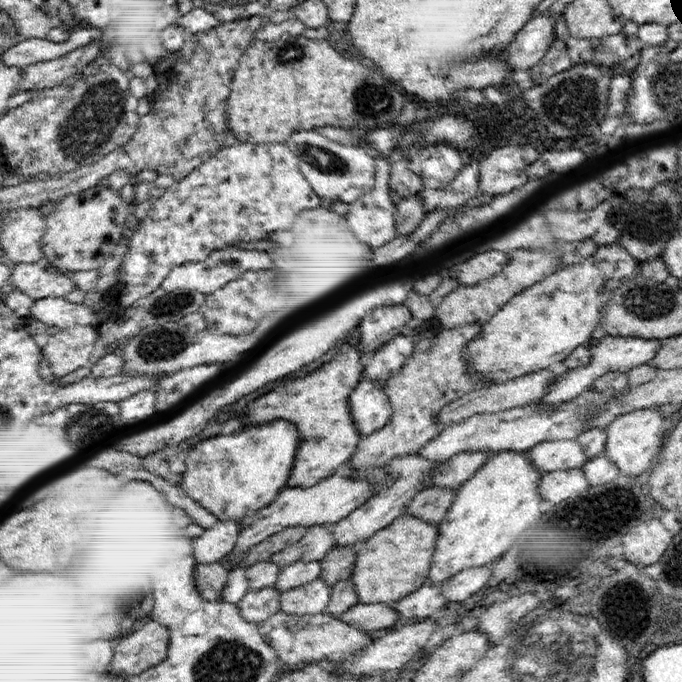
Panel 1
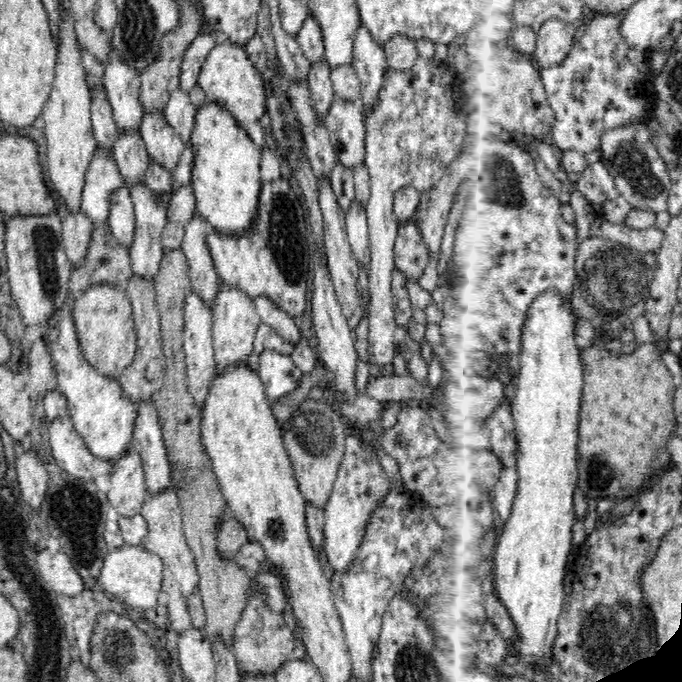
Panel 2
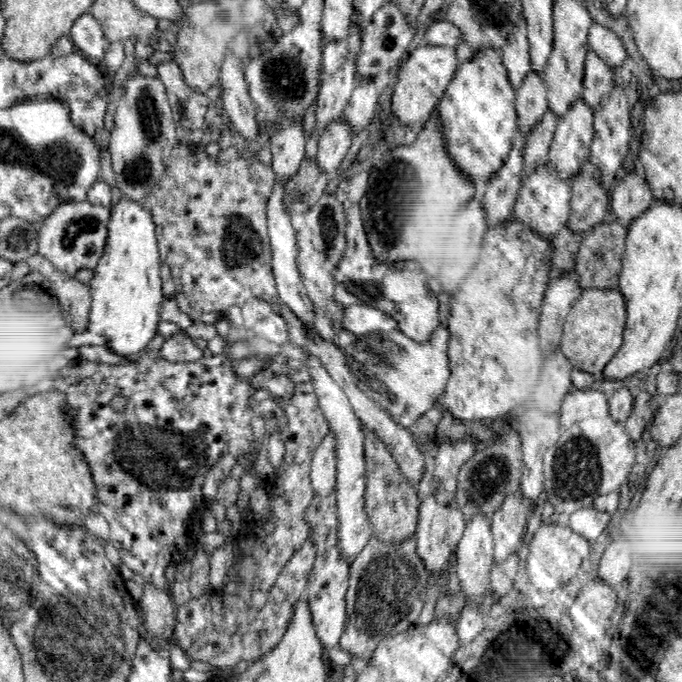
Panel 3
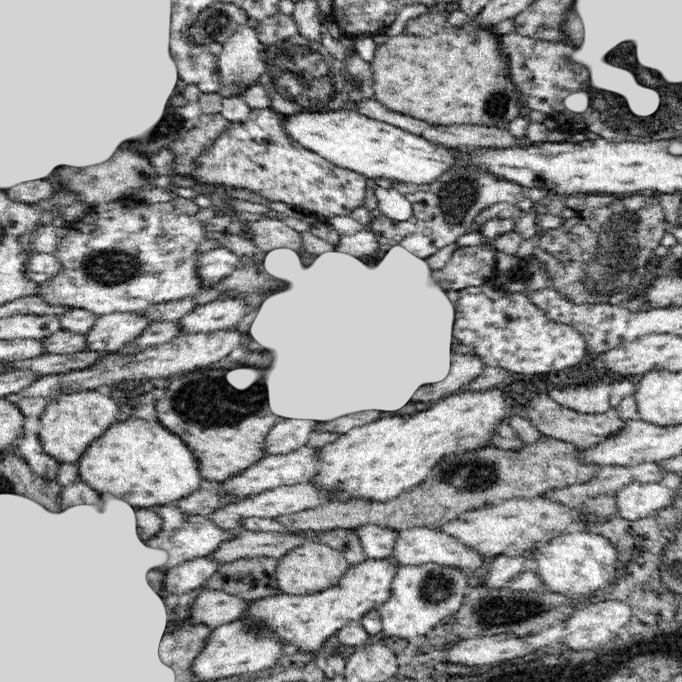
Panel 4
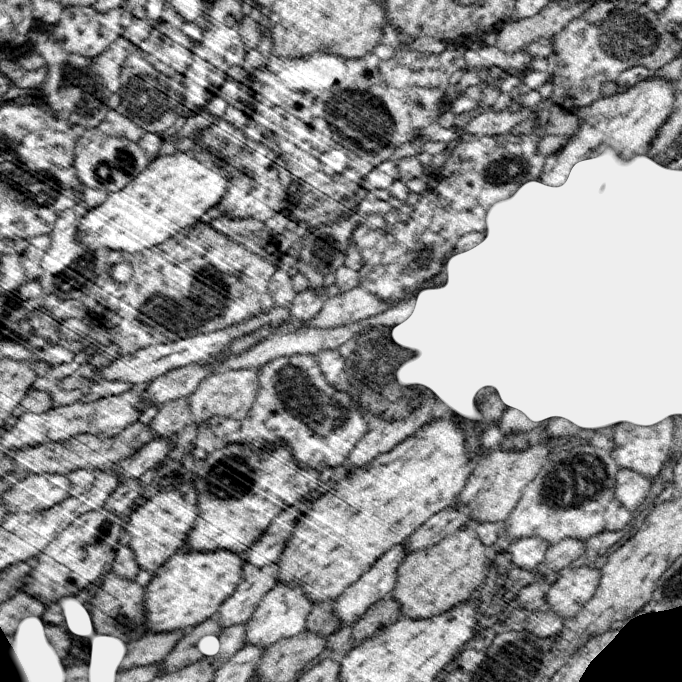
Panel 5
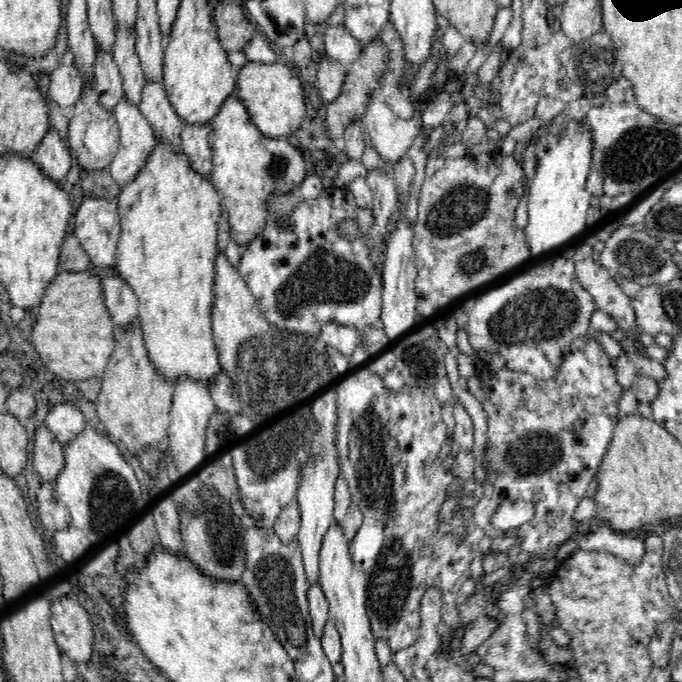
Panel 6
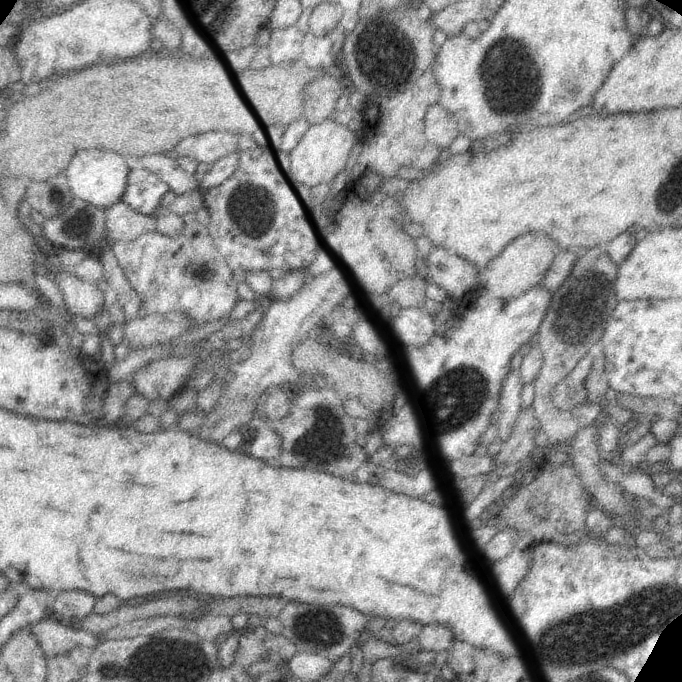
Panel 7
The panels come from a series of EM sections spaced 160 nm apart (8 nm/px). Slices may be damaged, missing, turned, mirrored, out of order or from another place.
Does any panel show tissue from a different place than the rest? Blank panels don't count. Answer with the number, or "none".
7

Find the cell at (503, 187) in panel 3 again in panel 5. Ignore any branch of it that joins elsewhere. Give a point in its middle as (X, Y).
(238, 609)

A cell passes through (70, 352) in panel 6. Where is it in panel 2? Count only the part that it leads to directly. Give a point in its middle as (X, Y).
(105, 324)

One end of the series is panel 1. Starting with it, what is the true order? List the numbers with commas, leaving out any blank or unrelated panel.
1, 2, 4, 3, 5, 6

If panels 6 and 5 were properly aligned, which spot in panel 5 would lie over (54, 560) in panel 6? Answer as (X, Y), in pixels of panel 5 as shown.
(658, 507)

